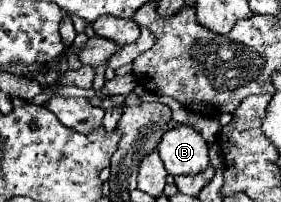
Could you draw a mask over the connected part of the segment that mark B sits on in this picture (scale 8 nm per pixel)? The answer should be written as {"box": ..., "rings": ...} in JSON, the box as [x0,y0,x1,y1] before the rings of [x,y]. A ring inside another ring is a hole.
{"box":[157,125,209,175],"rings":[[[187,125],[167,131],[157,151],[169,175],[193,175],[201,173],[209,165],[207,143],[193,127]]]}

